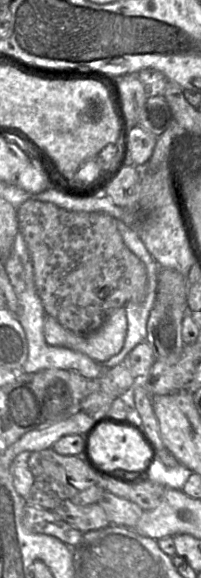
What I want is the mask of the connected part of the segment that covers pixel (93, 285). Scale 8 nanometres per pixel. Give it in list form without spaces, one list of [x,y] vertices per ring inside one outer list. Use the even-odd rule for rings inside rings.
[[[33,199],[22,203],[16,213],[44,311],[64,328],[78,335],[90,334],[113,310],[128,302],[143,301],[147,271],[125,245],[117,219],[104,212],[68,211]]]

